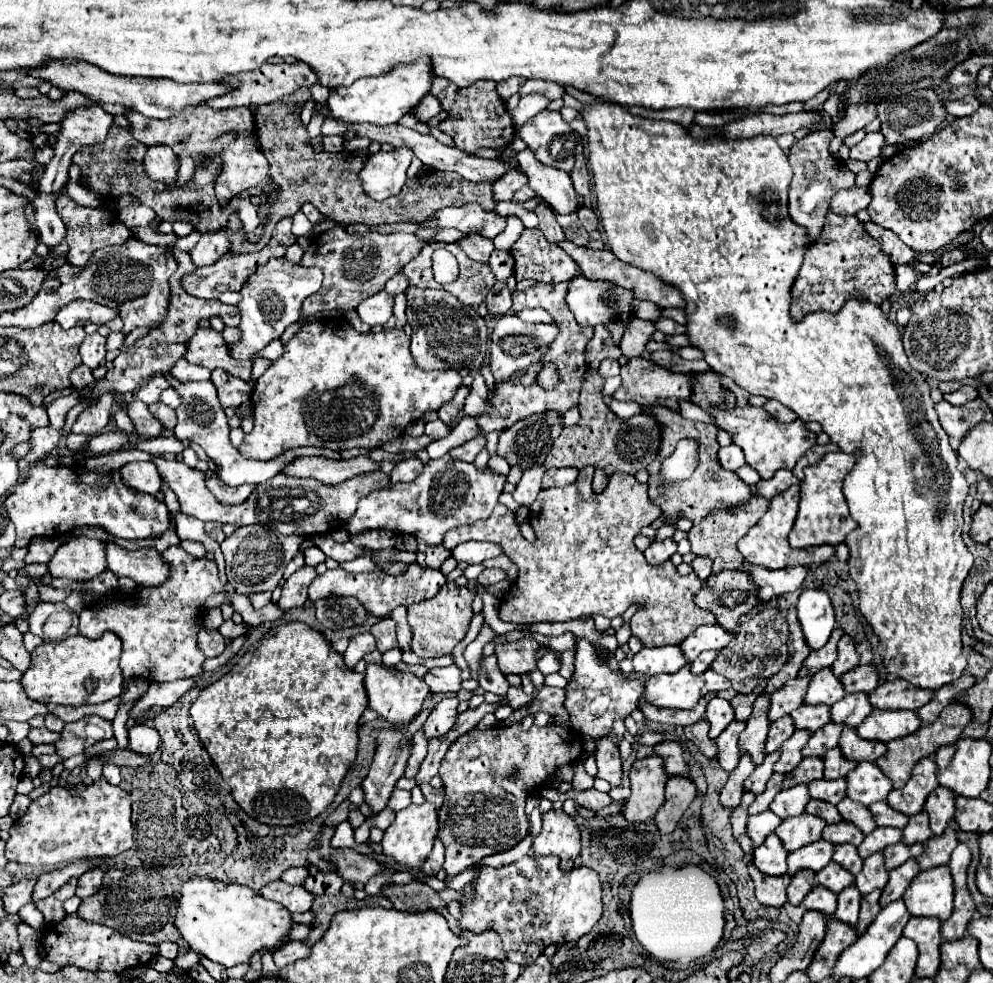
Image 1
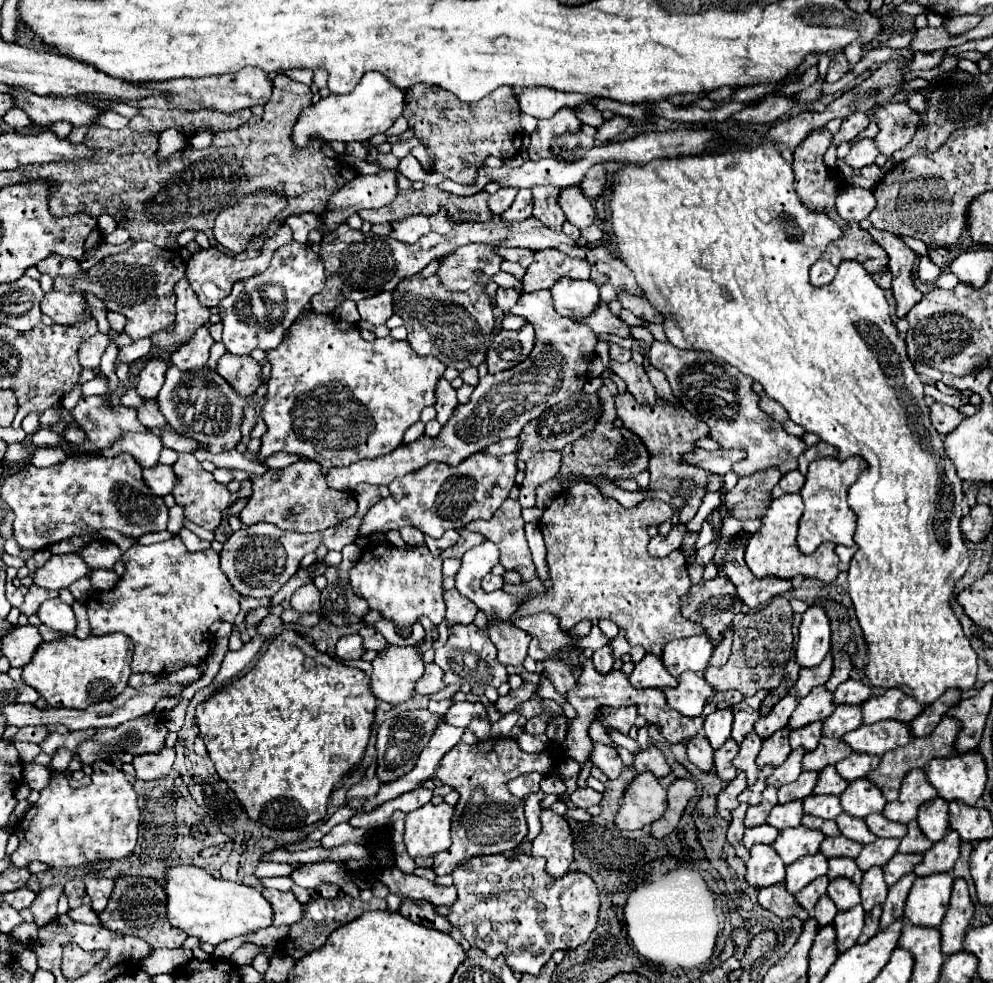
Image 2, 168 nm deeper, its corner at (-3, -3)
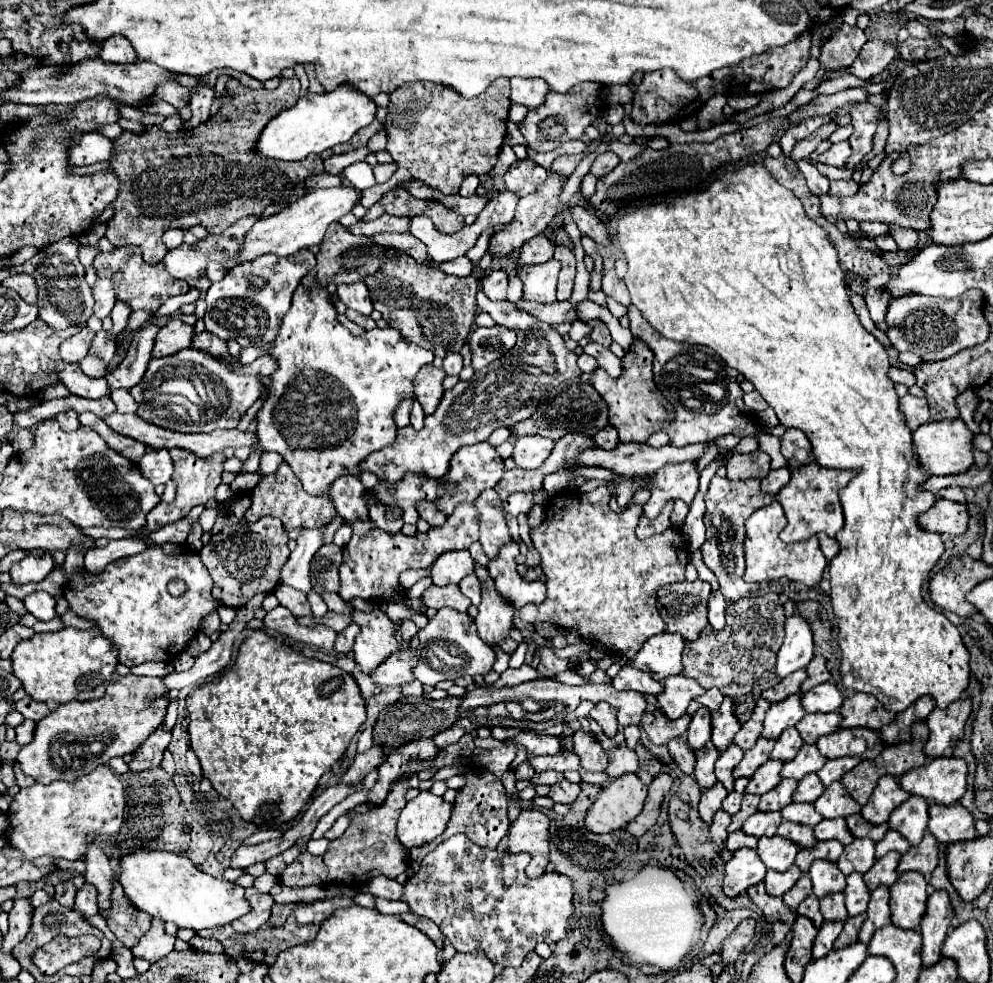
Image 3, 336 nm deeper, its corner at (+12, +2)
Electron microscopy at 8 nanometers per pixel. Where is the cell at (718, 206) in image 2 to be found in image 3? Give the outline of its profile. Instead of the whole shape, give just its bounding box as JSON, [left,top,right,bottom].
[616,165,970,713]

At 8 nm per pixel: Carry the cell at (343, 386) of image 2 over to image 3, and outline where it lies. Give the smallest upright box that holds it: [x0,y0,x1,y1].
[258,287,434,495]

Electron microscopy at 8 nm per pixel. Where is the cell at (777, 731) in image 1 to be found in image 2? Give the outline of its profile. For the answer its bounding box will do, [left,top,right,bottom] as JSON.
[757,728,791,766]

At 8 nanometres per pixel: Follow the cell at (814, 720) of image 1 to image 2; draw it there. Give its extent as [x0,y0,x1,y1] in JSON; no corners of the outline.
[791,722,823,750]

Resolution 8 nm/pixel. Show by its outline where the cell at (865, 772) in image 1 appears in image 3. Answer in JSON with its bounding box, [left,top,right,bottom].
[814,781,862,819]

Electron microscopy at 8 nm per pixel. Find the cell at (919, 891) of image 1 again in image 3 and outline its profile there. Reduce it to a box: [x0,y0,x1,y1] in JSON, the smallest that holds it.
[890,873,926,929]

